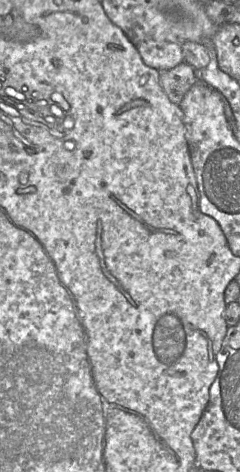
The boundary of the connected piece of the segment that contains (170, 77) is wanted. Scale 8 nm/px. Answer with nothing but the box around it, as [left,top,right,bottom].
[160,61,198,105]

